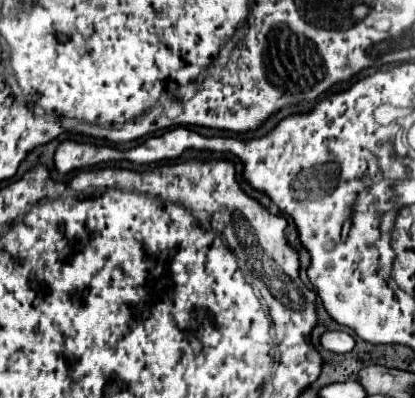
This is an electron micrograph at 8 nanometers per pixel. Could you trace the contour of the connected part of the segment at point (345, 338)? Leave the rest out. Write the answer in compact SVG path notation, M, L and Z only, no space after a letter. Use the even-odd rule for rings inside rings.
M325 332L321 336L321 344L323 344L325 350L345 354L345 352L351 352L353 350L355 338L351 334L347 334L347 332Z

